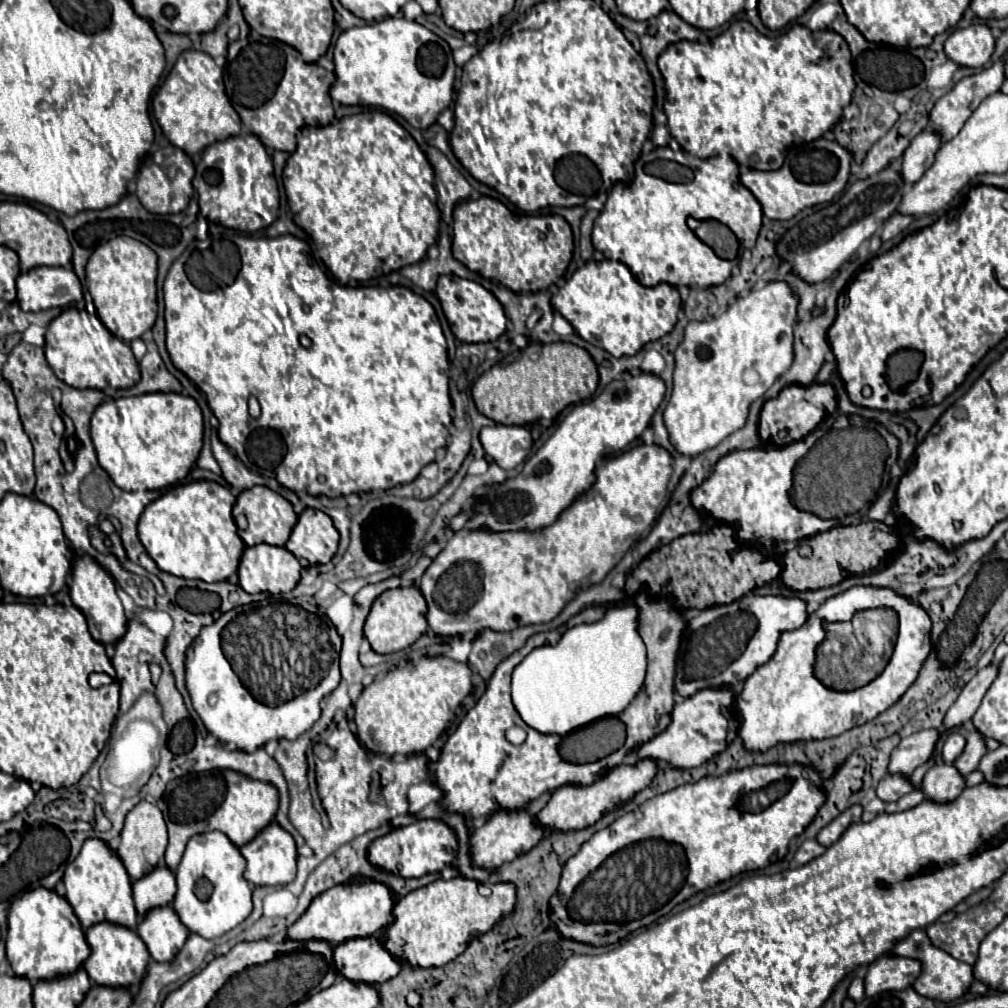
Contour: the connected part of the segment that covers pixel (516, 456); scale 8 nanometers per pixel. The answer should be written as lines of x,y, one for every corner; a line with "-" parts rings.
518,425
482,427
480,441
486,455
490,455
502,469
514,469
520,465
532,447
530,433

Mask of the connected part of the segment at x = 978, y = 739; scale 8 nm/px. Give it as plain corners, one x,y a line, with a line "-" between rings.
970,729
966,735
966,747
958,761
954,761
952,765
958,769
958,773
962,773
962,777
968,777
978,767
984,753
986,753
984,737
976,729

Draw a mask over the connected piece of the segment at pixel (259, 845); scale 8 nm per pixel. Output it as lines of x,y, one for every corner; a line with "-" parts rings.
272,821
266,829
262,829
250,843
240,847
242,857
246,859
244,877
252,885
272,885
282,887
294,881
296,877
296,843
288,831
284,831
276,821

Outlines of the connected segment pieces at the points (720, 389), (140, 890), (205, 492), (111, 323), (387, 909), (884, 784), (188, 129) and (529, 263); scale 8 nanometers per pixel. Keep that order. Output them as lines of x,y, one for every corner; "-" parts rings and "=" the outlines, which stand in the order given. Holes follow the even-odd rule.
784,281
766,283
760,289
752,289
746,297
734,301
726,313
710,323
688,323
684,339
674,351
674,391
664,409
664,425
672,447
688,457
696,457
706,449
716,447
722,439
742,429
748,421
750,405
762,397
772,383
792,365
792,333
796,325
798,299
-
706,347
708,357
698,357
698,349
=
156,867
152,873
132,883
134,889
134,905
138,919
146,917
150,909
166,907
172,903
176,893
176,879
168,867
=
192,481
186,485
176,485
144,509
138,521
140,541
146,547
148,555
156,561
156,565
166,573
184,579
202,579
206,583
224,581
236,573
244,551
244,541
238,537
238,527
232,519
234,501
236,497
226,487
214,481
=
124,235
112,239
110,245
100,245
88,259
86,285
98,317
110,329
110,333
126,343
142,337
142,333
152,329
156,321
156,271
156,253
148,245
=
354,881
346,885
334,885
312,901
308,911
288,929
288,937
294,941
324,939
336,945
352,937
370,937
374,933
382,933
392,923
394,903
394,891
380,881
=
886,775
876,789
876,797
890,803
890,801
898,801
902,795
910,793
912,785
908,783
908,779
904,779
902,775
=
188,49
178,57
170,75
152,99
152,111
166,139
188,155
200,153
206,145
240,133
240,117
226,97
223,69
208,53
196,49
=
480,197
454,209
452,253
470,271
498,279
508,289
540,291
556,283
568,269
574,251
572,229
560,215
515,216
502,201

